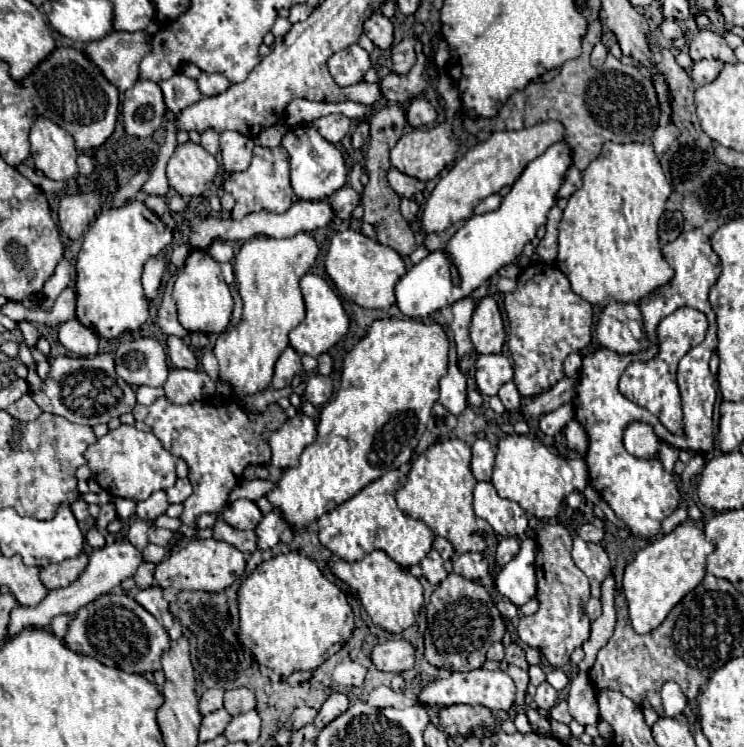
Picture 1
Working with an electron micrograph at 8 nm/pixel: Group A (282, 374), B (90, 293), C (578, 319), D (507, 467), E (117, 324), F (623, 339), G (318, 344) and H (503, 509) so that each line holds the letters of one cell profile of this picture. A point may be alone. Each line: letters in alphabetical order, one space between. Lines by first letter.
A
B E
C
D
F
G
H

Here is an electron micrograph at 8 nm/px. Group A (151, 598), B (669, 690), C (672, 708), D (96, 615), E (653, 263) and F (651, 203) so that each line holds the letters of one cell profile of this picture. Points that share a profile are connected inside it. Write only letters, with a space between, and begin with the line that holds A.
A
B C
D
E F

